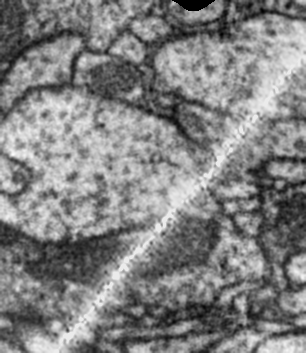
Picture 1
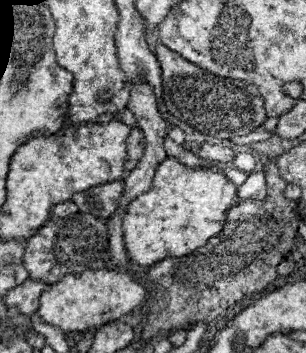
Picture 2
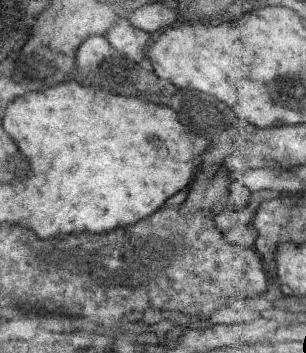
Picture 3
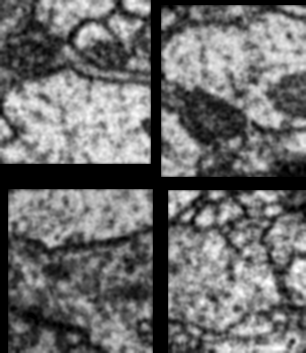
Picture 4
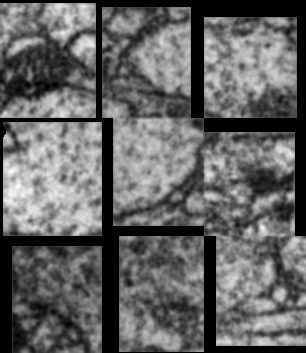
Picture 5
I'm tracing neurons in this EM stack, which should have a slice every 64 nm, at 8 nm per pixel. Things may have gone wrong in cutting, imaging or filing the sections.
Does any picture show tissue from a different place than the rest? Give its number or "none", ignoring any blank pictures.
2

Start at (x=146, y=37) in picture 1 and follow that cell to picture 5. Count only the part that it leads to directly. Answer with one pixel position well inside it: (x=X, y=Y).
(x=129, y=21)

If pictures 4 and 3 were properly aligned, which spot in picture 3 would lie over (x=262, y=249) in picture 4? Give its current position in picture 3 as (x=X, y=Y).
(x=248, y=236)

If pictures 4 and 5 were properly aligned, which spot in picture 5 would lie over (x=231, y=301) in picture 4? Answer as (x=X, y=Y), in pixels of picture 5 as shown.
(x=228, y=281)

